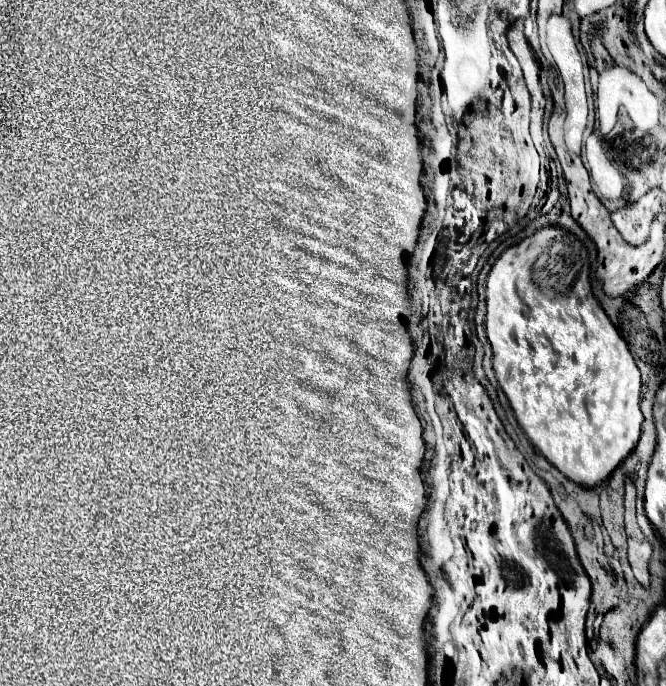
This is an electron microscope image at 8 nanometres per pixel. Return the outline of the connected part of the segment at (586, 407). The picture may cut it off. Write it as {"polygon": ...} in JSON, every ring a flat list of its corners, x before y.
{"polygon":[[544,226,544,228,536,230,532,236,524,238,522,242,506,248,488,274,486,308,488,308,486,310,486,336,492,344,492,352,494,352,492,362,494,362,496,380,500,384,500,388,504,390,504,394,508,396,520,428,526,432,526,436,532,440,532,444,542,452,542,456,550,464,554,464,566,478,570,478,576,484,586,486,586,488,592,488,592,486,598,486,598,484,606,482,610,478,612,470,634,450,634,446,638,444,638,438,640,438,640,424,642,424,640,372,638,372,638,366,636,366,626,342,620,338,618,330,614,328,614,324,610,322,610,318,606,316,606,312,600,308,600,304,596,302,596,298,592,294,588,252,586,252,584,244,574,234,572,234,572,240,570,240,570,234,564,236,564,228]]}

